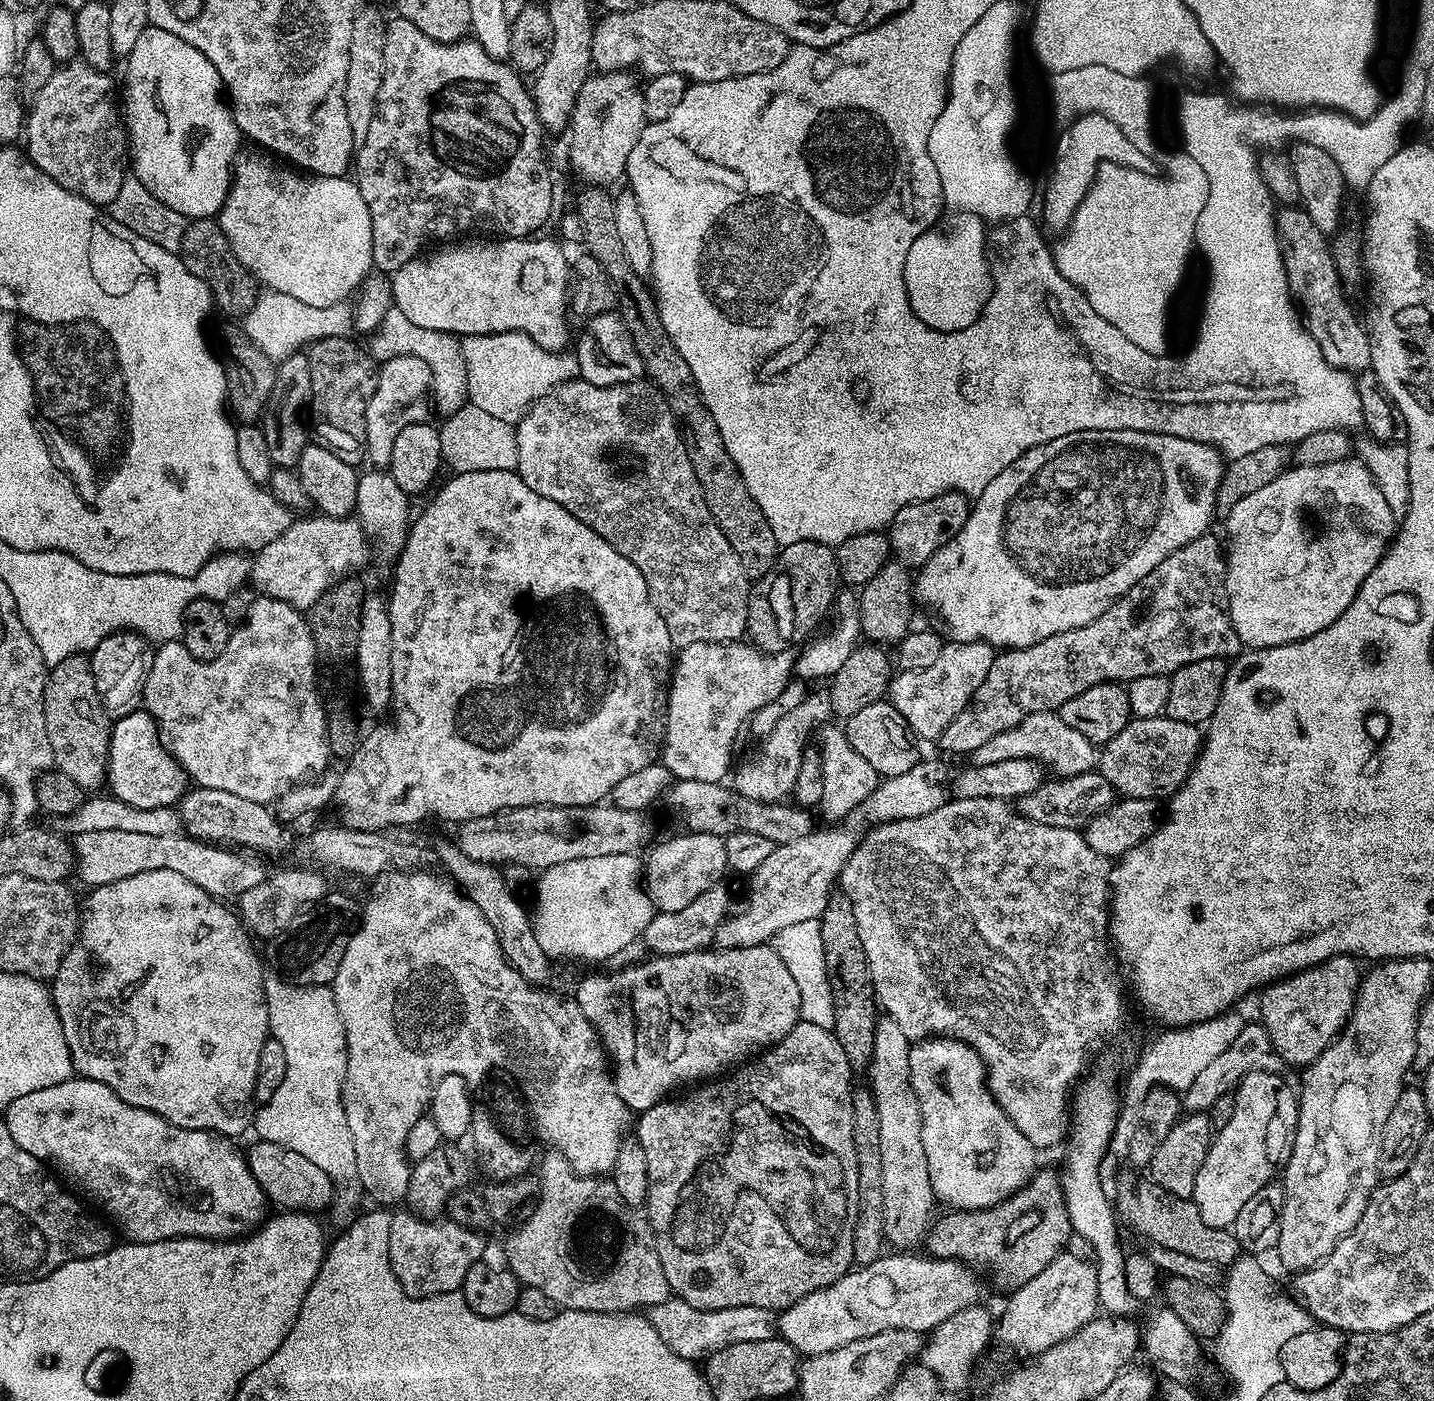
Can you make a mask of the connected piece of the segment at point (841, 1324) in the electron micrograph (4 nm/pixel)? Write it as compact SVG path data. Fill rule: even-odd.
M927 1254L888 1255L881 1255L879 1260L849 1271L847 1276L838 1278L838 1282L822 1290L814 1290L791 1304L789 1308L783 1309L778 1316L778 1332L782 1339L790 1342L790 1346L794 1346L801 1357L807 1358L838 1350L858 1338L882 1334L882 1330L901 1328L928 1334L933 1328L942 1326L946 1318L954 1318L954 1314L977 1307L981 1303L980 1280L976 1277L979 1275L959 1260L938 1260Z

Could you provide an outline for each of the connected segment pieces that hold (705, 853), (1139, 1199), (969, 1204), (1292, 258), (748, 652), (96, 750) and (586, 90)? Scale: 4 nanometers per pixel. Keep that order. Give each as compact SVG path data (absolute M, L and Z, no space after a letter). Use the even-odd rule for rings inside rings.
M689 830L682 832L673 840L662 841L656 849L653 847L642 868L642 883L656 912L677 912L682 906L690 906L698 894L721 883L725 879L724 872L729 871L723 836Z
M1132 1170L1119 1173L1114 1193L1114 1211L1123 1223L1125 1220L1138 1235L1145 1236L1148 1244L1178 1250L1179 1253L1221 1266L1230 1266L1242 1255L1241 1246L1236 1241L1232 1228L1206 1226L1206 1222L1202 1222L1202 1214L1195 1200L1170 1194L1151 1178L1144 1177L1143 1180L1140 1176L1143 1175Z
M929 1038L913 1043L910 1050L910 1082L914 1086L914 1094L918 1094L918 1106L922 1110L922 1146L926 1150L926 1166L930 1170L930 1186L932 1187L932 1193L941 1205L948 1204L944 1206L952 1210L973 1212L979 1208L989 1208L995 1204L1001 1204L1006 1198L1014 1195L1019 1188L1028 1185L1033 1172L1037 1171L1038 1168L1038 1163L1036 1164L1038 1149L1030 1142L1026 1142L1022 1130L1018 1130L1018 1126L1014 1126L1014 1122L1010 1122L1010 1118L1006 1118L1002 1106L998 1106L994 1094L988 1088L982 1058L969 1044L951 1038Z
M1300 206L1281 207L1275 213L1274 219L1288 289L1302 313L1304 327L1312 335L1314 342L1318 342L1318 350L1322 350L1322 358L1326 358L1330 366L1349 374L1361 373L1372 363L1370 342L1365 325L1361 317L1360 320L1356 317L1356 312L1348 301L1349 293L1340 281L1329 237L1318 230L1314 222L1310 222L1310 214L1306 214Z
M694 642L679 649L668 685L664 768L677 781L721 783L733 767L732 747L740 727L745 727L759 708L774 704L793 675L796 659L792 648L765 654L748 642Z
M83 655L66 658L49 671L44 687L44 713L53 765L82 789L103 789L108 779L113 721L95 690L95 676Z
M631 71L600 72L589 75L588 81L578 90L576 105L572 111L572 141L568 144L568 160L572 168L584 179L588 186L609 186L616 179L623 177L628 171L628 159L630 150L638 146L638 138L644 132L644 89L641 81L632 77Z

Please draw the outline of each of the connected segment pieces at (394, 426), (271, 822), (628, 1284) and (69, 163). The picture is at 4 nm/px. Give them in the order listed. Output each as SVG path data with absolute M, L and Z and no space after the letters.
M392 357L379 365L376 389L366 406L366 460L372 466L386 466L394 450L394 438L411 424L423 424L429 419L430 367L418 357Z
M193 787L184 793L178 805L180 820L187 835L205 843L250 848L266 854L282 854L292 846L292 834L277 815L262 803L249 801L226 790Z
M559 1154L548 1156L540 1164L540 1184L538 1180L538 1195L531 1205L532 1213L513 1230L508 1236L508 1241L504 1244L504 1256L506 1266L516 1275L517 1280L525 1288L542 1290L542 1294L554 1298L554 1302L561 1308L570 1310L582 1310L583 1312L615 1312L617 1314L632 1314L637 1310L651 1310L655 1304L669 1299L670 1289L666 1282L666 1274L662 1274L662 1262L658 1258L656 1249L656 1235L652 1233L652 1225L648 1223L643 1215L640 1216L635 1207L625 1202L620 1197L615 1184L611 1179L599 1176L581 1176L578 1172L573 1172L567 1160Z
M77 58L63 66L34 93L26 112L26 140L28 136L28 159L38 166L58 186L86 198L92 204L109 206L114 202L126 177L126 157L129 155L128 134L121 109L112 101L112 79L107 72L99 72Z

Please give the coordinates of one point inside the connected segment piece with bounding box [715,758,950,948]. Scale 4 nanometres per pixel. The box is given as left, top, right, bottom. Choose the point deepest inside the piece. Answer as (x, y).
(795, 881)

